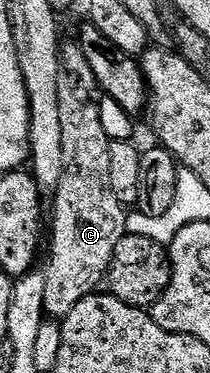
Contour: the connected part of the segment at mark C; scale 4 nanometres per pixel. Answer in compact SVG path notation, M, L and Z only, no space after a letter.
M70 39L70 42L63 44L60 48L60 71L58 72L58 82L56 83L56 92L60 94L60 139L62 140L62 150L64 151L64 163L62 164L62 178L58 184L58 190L52 194L54 201L54 234L49 234L48 245L50 241L50 262L44 265L46 274L46 286L44 287L44 307L46 308L46 316L50 319L65 319L67 315L74 310L76 303L80 303L80 299L91 296L99 288L98 285L103 284L104 278L107 276L110 268L110 261L114 258L116 251L116 243L120 243L120 239L127 236L126 232L126 215L127 210L121 201L116 199L116 195L110 186L108 179L108 147L111 139L104 131L104 123L100 123L100 107L102 106L102 97L96 83L96 75L92 75L92 67L88 67L88 59L84 59L84 51L77 40Z

